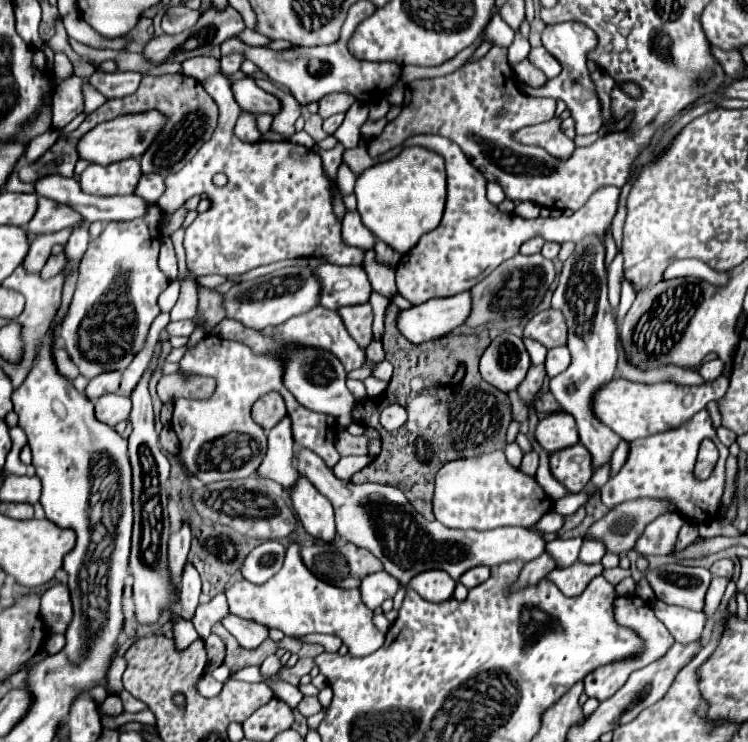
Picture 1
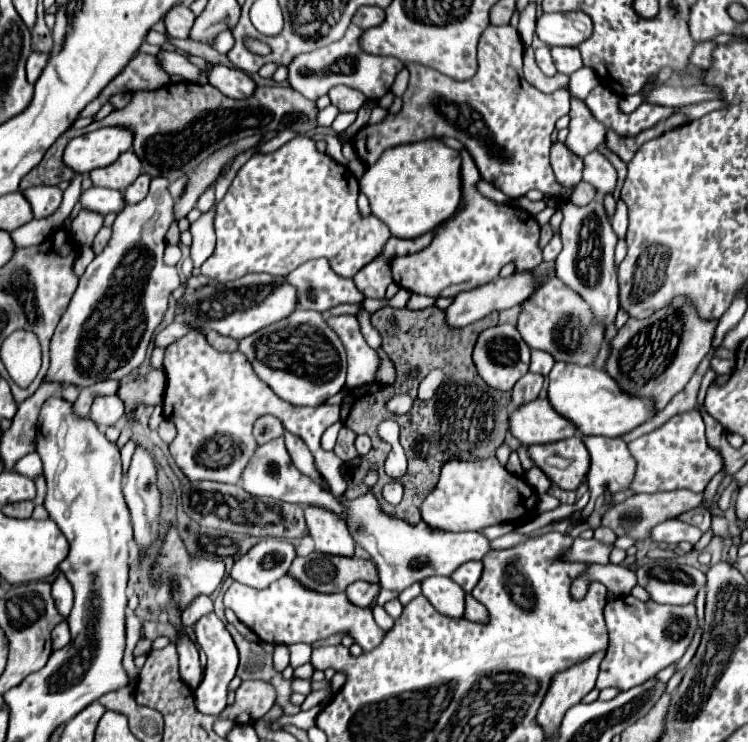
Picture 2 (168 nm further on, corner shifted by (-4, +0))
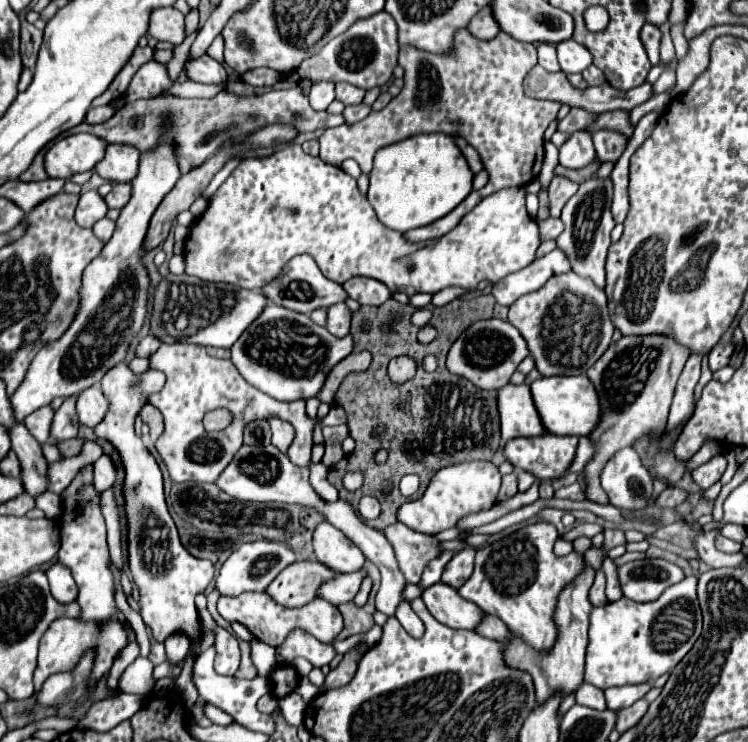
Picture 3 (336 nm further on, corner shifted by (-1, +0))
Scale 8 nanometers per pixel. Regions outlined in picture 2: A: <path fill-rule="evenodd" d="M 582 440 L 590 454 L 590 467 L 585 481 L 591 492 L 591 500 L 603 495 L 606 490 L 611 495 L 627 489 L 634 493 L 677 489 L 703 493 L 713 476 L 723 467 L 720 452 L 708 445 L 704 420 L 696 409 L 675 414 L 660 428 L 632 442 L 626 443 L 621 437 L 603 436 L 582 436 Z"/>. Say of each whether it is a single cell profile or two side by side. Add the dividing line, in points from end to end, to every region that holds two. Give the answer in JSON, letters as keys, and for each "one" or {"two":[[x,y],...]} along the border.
{"A":{"two":[[628,443],[628,450],[635,461],[634,478],[630,483],[630,488]]}}

